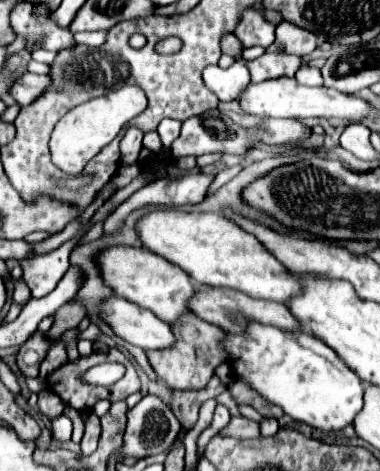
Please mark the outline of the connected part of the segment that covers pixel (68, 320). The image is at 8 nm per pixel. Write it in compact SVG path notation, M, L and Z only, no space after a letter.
M68 303L62 305L56 313L54 313L54 325L52 329L46 333L50 341L60 341L60 337L68 331L78 327L78 323L84 319L84 309L78 303Z

